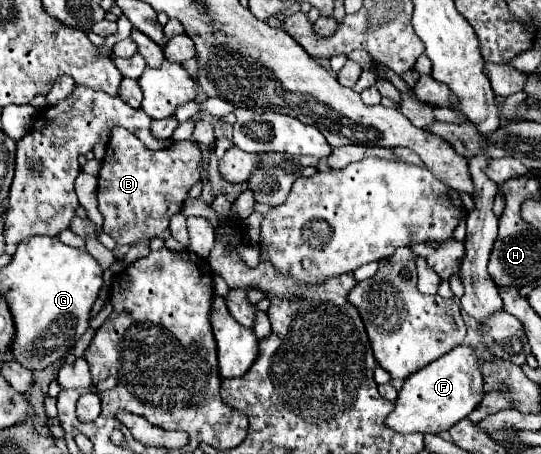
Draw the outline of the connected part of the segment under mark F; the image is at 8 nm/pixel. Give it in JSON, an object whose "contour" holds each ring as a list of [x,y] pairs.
{"contour":[[[457,346],[435,362],[411,374],[395,400],[393,412],[385,418],[385,426],[401,434],[443,432],[473,412],[483,400],[483,376],[477,366],[477,352],[469,346]]]}

